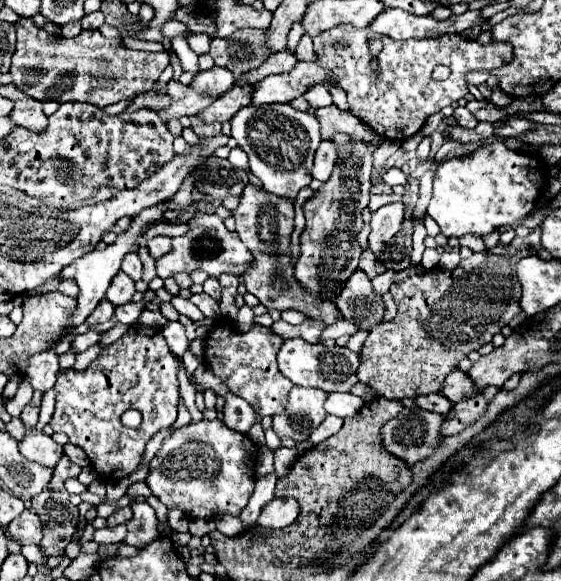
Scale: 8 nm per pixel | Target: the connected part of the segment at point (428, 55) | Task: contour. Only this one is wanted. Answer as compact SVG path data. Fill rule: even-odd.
M349 24L317 34L313 38L317 58L309 62L297 62L291 72L263 78L253 92L253 104L289 104L297 96L305 94L311 86L325 84L325 80L337 82L337 86L345 90L347 102L353 106L353 114L361 122L381 134L381 138L401 142L417 134L431 114L465 98L467 72L475 68L493 70L513 60L513 46L499 40L491 40L487 46L483 46L481 42L467 40L461 34L443 34L437 38L421 40L393 40L389 36L381 36L385 46L377 56L379 70L375 72L371 68L373 56L367 48L367 42L371 38L375 38L375 34L369 28L357 30ZM337 38L345 38L347 46L335 48L333 42ZM437 64L445 64L451 68L451 76L443 82L435 82L431 78L431 72Z

